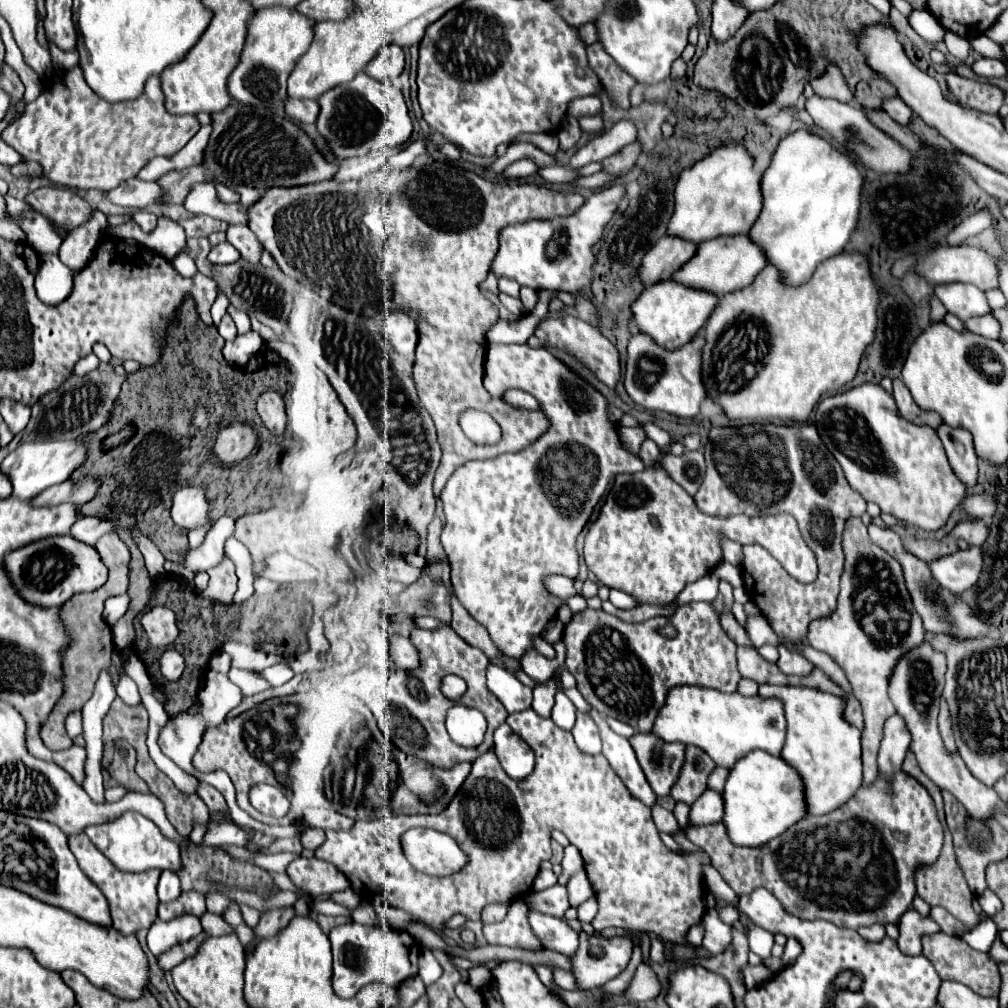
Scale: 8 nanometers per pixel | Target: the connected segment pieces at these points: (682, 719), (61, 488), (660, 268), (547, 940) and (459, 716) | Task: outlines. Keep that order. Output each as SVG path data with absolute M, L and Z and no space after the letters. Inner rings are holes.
M680 686L668 692L668 700L656 716L652 734L668 742L700 746L718 766L732 768L732 764L750 750L764 750L772 756L780 756L786 720L778 700L764 700L760 696L746 698L740 694L724 694L700 686Z
M84 478L78 484L66 480L62 484L46 488L42 494L32 498L30 504L36 504L36 506L56 506L56 504L64 504L64 502L84 504L94 498L96 490L98 490L98 482L92 478Z
M662 236L644 256L642 260L642 266L640 266L640 272L638 272L638 278L644 280L644 286L652 286L660 280L668 280L682 264L686 264L696 252L696 244L692 242L686 242L682 238L672 238L672 236Z
M530 912L528 920L532 930L548 950L556 950L564 956L572 956L572 952L576 952L578 932L574 932L562 918Z
M456 705L447 712L446 729L457 744L474 747L482 743L487 722L478 710Z

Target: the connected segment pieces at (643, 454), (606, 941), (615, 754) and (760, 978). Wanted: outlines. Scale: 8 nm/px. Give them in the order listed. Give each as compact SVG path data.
M646 438L644 444L642 444L642 448L640 448L640 458L642 458L644 464L650 468L652 462L660 458L660 448L656 446L656 442L652 442L650 438Z
M580 932L580 948L572 956L572 974L580 990L594 990L616 978L630 962L634 942L628 936L604 938Z
M594 712L592 716L600 728L602 754L608 758L614 772L624 780L630 793L642 800L646 806L652 806L656 802L656 794L652 792L648 780L644 780L644 772L640 772L640 764L636 760L636 754L632 752L630 742L624 736L612 732L598 712Z
M760 964L760 966L746 966L744 968L744 982L746 982L748 990L754 990L754 988L766 984L768 980L772 980L772 976L774 974L764 964Z

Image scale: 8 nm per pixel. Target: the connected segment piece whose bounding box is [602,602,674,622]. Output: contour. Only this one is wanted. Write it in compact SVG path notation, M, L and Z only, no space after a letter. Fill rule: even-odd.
M602 602L602 606L604 606L606 612L614 614L614 616L620 616L626 622L644 622L650 616L656 616L656 614L670 616L674 612L672 604L668 604L668 606L648 606L648 604L642 604L642 606L636 606L636 608L630 608L630 610L620 610L620 608L612 606L610 602Z

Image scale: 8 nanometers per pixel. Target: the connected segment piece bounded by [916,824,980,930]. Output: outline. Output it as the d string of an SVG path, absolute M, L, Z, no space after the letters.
M944 826L944 846L942 846L942 852L938 856L938 860L930 866L924 866L920 868L920 872L916 872L916 888L918 888L918 896L930 904L930 906L942 906L946 908L952 916L956 916L960 922L964 922L964 926L968 930L974 930L978 924L980 924L980 916L972 910L972 898L974 894L970 892L966 880L964 880L964 874L956 862L956 856L954 856L954 850L952 850L952 836Z

